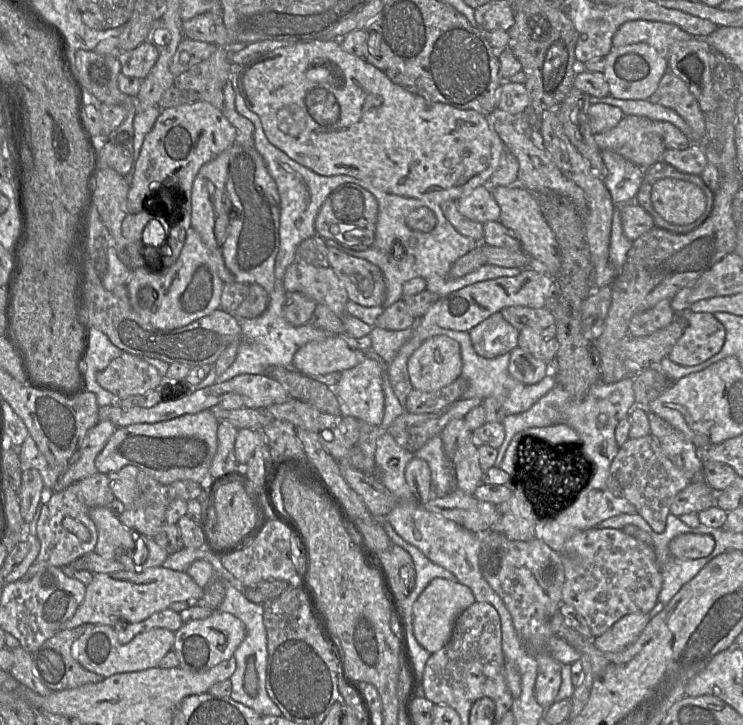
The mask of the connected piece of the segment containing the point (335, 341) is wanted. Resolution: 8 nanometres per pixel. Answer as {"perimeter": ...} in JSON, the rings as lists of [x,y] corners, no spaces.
{"perimeter":[[[333,336],[301,346],[294,355],[292,367],[314,377],[353,368],[366,358],[364,351],[349,347],[340,336]]]}

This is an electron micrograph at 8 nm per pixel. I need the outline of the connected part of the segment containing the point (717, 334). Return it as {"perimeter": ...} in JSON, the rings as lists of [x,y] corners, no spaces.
{"perimeter":[[[686,310],[677,315],[687,319],[687,327],[668,357],[681,366],[696,366],[716,355],[723,347],[726,329],[713,313]]]}

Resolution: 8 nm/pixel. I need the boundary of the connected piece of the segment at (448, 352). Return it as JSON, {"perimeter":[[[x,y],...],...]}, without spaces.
{"perimeter":[[[446,335],[430,337],[409,357],[407,368],[413,389],[439,390],[461,376],[460,345]]]}

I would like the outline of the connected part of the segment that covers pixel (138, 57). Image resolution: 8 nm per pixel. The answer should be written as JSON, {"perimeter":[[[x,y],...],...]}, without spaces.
{"perimeter":[[[144,41],[135,49],[118,53],[117,58],[121,65],[121,73],[128,77],[144,79],[150,73],[158,56],[158,49]]]}

